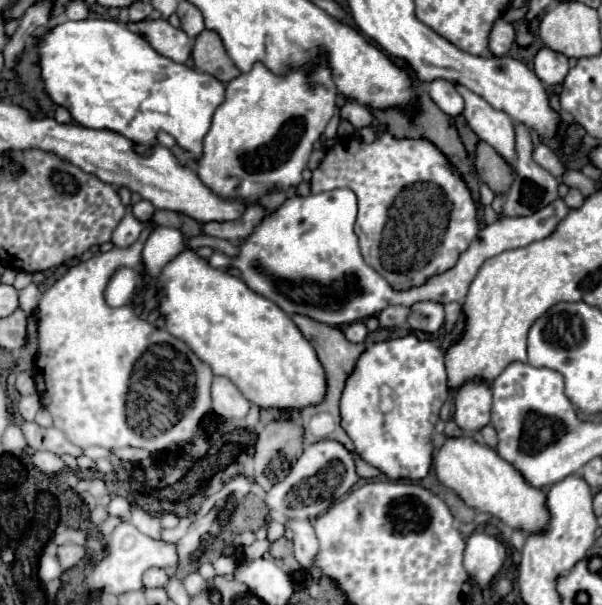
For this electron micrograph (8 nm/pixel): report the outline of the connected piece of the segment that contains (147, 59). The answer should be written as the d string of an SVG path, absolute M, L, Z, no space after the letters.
M90 17L82 21L64 21L54 29L46 29L38 45L38 65L46 95L56 105L66 107L78 125L120 133L136 143L138 153L148 153L156 143L156 133L166 131L182 149L190 151L194 157L200 157L202 137L208 131L212 113L224 99L224 85L212 75L198 73L188 65L180 65L158 55L148 41L114 19Z

